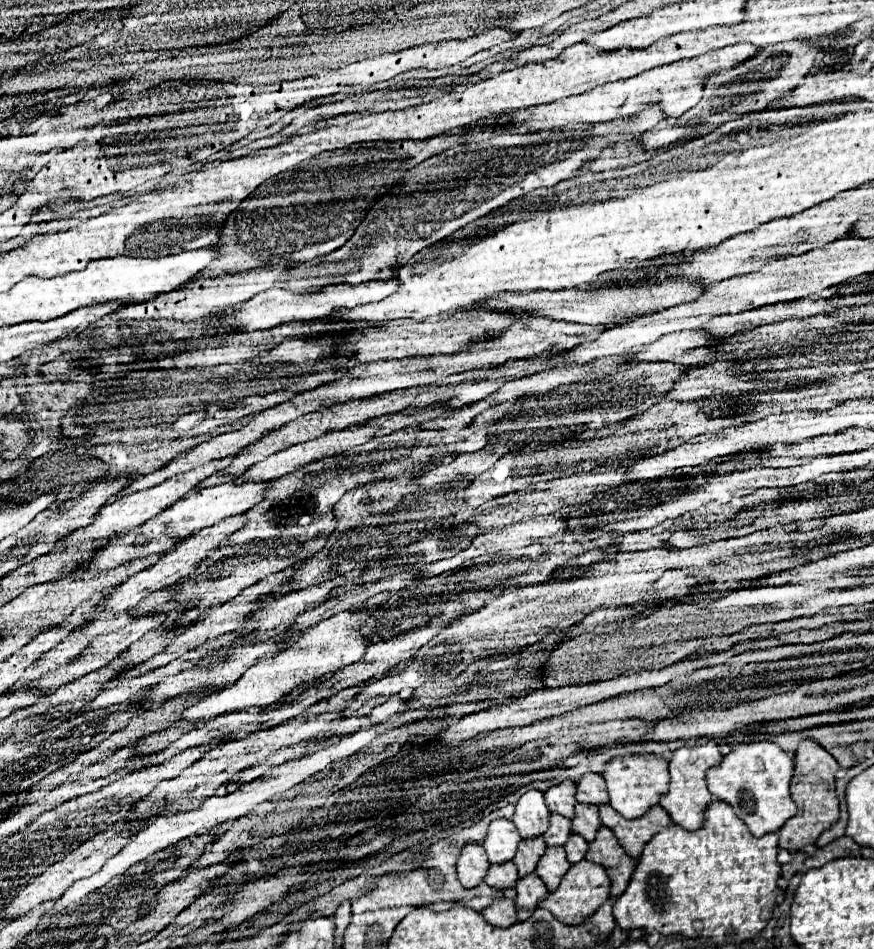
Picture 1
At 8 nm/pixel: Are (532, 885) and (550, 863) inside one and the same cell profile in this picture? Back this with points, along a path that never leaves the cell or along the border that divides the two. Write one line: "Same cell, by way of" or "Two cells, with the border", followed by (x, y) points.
Two cells, with the border (535, 871), (539, 875), (539, 878), (541, 878), (541, 880), (543, 880), (543, 882), (545, 883), (545, 886), (547, 887), (548, 891)

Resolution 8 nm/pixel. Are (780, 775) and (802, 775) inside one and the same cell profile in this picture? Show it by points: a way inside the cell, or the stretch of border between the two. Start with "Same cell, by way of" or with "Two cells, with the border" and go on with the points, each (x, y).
Two cells, with the border (777, 833), (782, 829), (783, 824), (789, 818), (795, 817), (797, 813), (797, 805), (793, 802), (790, 795), (794, 755)

